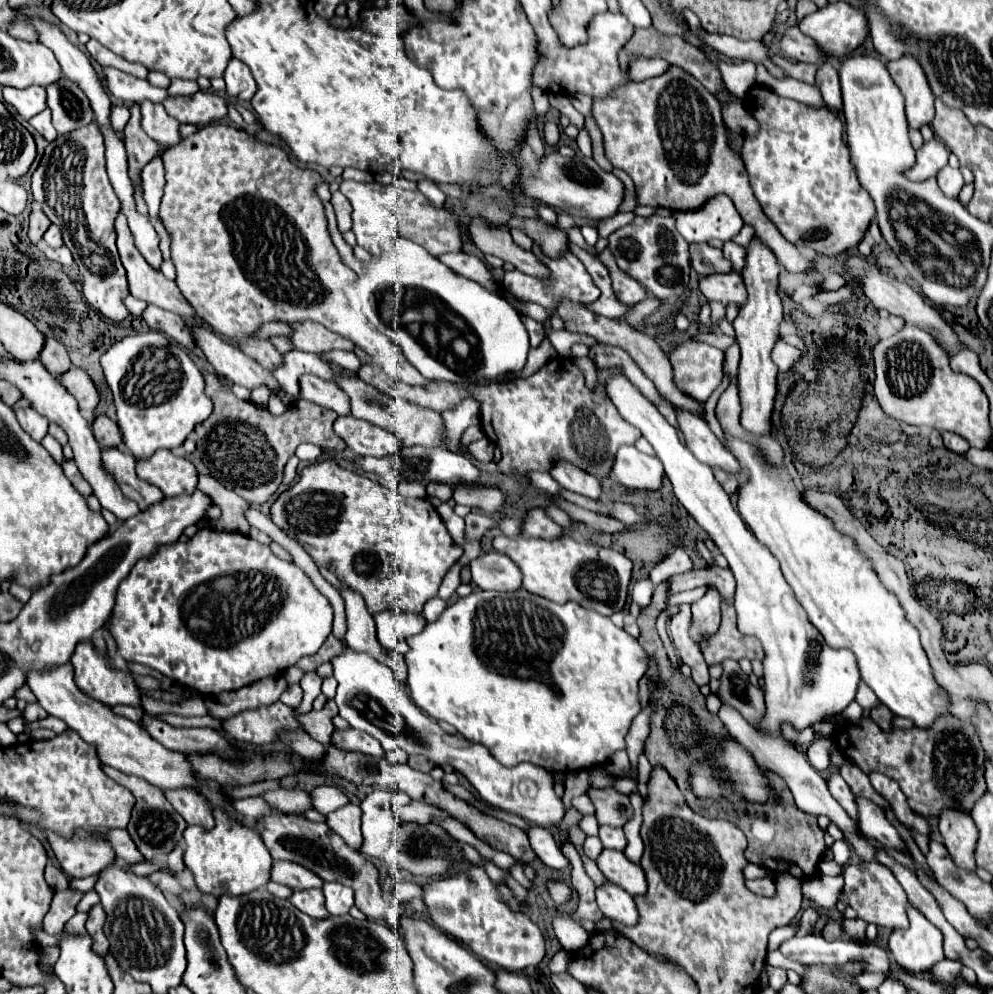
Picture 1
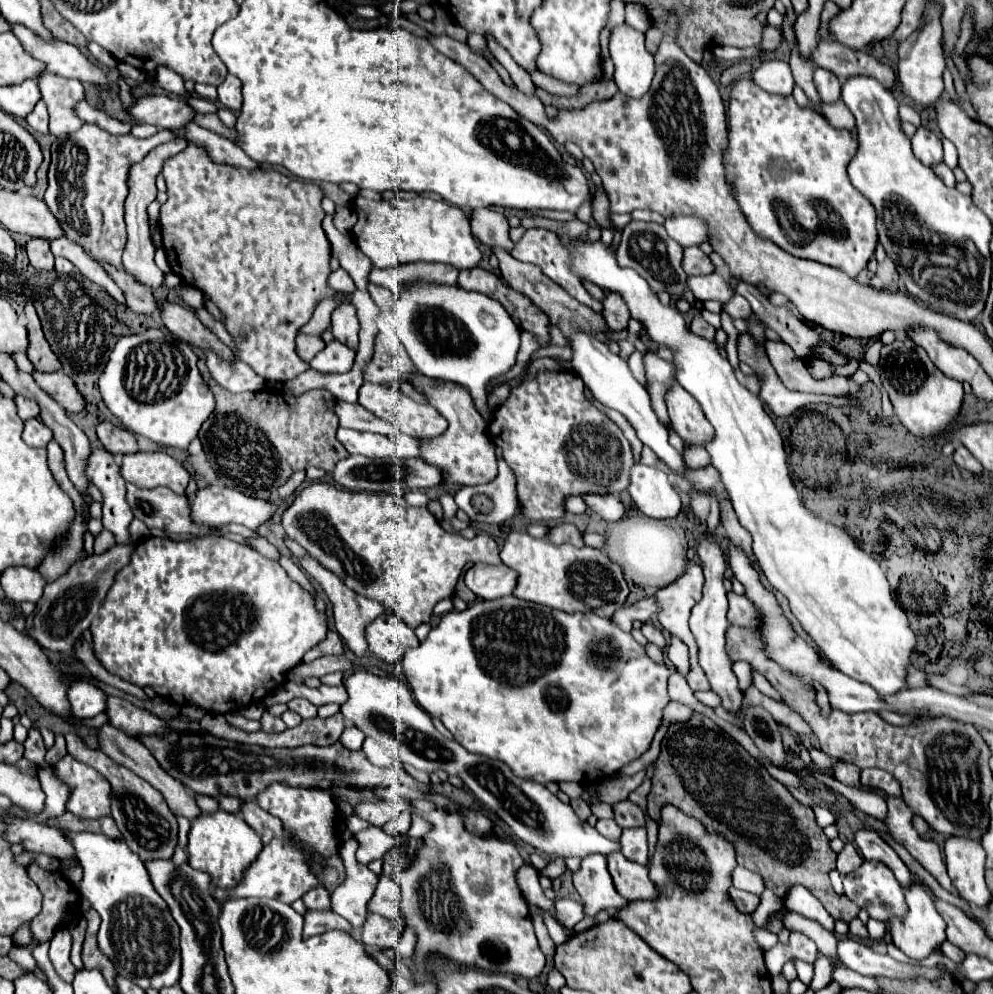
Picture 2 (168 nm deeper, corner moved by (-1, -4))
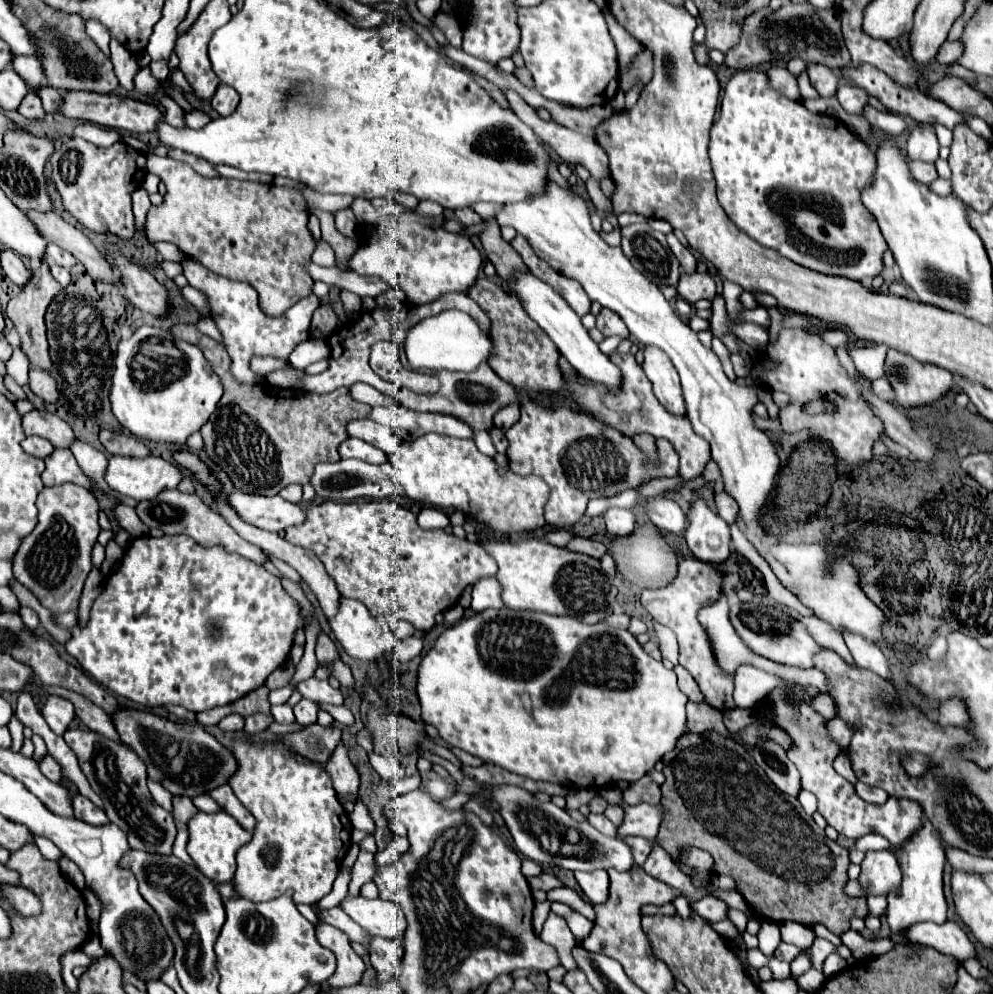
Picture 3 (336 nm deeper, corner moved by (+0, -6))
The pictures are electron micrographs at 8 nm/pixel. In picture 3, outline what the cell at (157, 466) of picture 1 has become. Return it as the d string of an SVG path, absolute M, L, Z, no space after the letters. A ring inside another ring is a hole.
M111 456L105 480L121 494L127 494L135 500L147 500L155 498L155 494L161 490L177 488L183 480L183 474L175 462L163 460L161 456Z

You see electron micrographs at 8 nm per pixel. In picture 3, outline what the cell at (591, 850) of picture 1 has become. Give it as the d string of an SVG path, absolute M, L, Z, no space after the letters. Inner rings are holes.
M605 870L575 872L575 878L591 904L603 904L609 898L609 876Z

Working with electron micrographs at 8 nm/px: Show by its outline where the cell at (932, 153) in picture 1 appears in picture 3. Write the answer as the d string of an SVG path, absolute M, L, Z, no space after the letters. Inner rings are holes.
M919 124L911 130L907 140L907 158L935 162L939 154L939 142L931 124Z

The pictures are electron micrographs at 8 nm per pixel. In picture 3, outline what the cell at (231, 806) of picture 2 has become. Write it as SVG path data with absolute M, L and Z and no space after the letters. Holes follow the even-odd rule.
M199 796L199 798L193 798L193 804L201 810L201 812L219 812L221 806L211 798L211 796Z

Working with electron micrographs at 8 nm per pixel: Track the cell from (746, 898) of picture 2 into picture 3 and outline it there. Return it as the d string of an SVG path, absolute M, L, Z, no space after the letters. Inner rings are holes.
M707 896L707 898L699 900L699 902L693 902L691 906L693 906L693 910L699 916L707 918L709 922L725 920L727 918L727 910L729 910L729 906L721 898L713 898L713 896Z

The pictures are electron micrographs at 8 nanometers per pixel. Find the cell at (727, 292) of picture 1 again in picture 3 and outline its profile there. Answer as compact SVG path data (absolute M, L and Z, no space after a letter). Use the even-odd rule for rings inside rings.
M683 274L677 286L677 292L683 300L695 304L697 300L715 300L717 286L709 274Z

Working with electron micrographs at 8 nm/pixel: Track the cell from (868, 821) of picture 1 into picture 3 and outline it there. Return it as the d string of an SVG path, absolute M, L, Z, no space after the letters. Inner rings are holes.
M945 922L941 926L939 924L915 924L913 930L907 930L905 938L921 946L931 946L939 950L941 954L953 956L959 962L977 958L973 942L969 940L965 930L957 922Z

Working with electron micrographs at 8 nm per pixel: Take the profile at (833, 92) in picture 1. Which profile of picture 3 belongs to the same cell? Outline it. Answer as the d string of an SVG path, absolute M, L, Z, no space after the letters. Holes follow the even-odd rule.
M809 64L807 72L809 72L809 80L811 80L813 88L819 92L819 96L823 96L823 98L835 96L835 90L839 86L839 76L831 68L827 68L823 64Z

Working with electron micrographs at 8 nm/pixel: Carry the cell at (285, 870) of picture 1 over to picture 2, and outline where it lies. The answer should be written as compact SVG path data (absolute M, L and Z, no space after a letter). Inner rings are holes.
M322 886L310 890L302 900L308 906L308 910L332 910L332 906L330 906L330 894Z

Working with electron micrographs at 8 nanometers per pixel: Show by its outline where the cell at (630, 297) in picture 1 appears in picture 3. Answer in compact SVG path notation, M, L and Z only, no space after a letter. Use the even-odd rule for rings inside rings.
M601 308L599 316L597 316L597 328L603 332L603 336L621 336L621 338L629 338L629 330L627 326L623 326L623 320L619 318L619 314L607 310L607 308Z

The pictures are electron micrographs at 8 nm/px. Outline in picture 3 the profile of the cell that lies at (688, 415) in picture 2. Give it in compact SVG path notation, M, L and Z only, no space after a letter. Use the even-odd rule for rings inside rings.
M645 346L643 354L645 354L643 370L653 384L653 392L657 400L673 416L685 416L687 408L679 386L679 376L677 376L677 370L671 366L671 360L659 348L653 348L653 346Z

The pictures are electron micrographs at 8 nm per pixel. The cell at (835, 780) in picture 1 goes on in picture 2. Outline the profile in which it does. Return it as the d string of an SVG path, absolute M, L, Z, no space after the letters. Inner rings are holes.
M858 830L856 832L856 844L858 844L858 850L860 850L864 860L880 860L880 862L888 864L888 868L894 872L896 880L902 886L908 886L908 882L912 882L912 874L906 868L906 864L876 832Z

